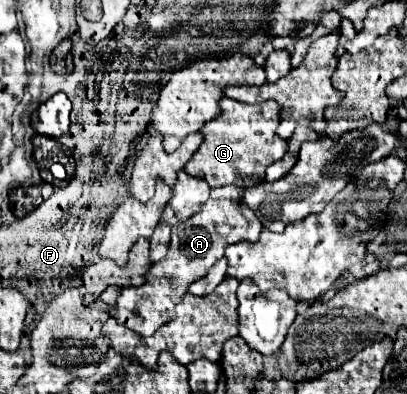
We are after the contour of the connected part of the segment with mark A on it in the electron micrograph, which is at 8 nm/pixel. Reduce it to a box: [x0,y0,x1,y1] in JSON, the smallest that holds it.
[109,199,261,337]

